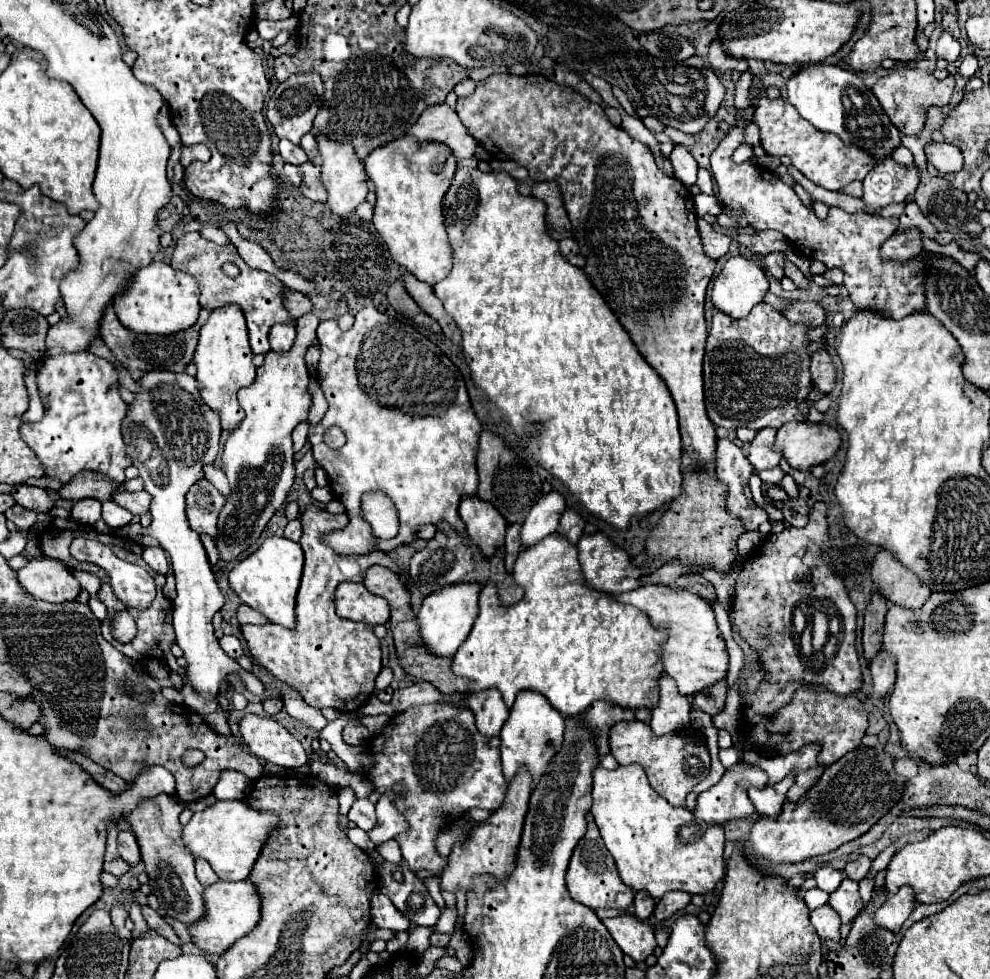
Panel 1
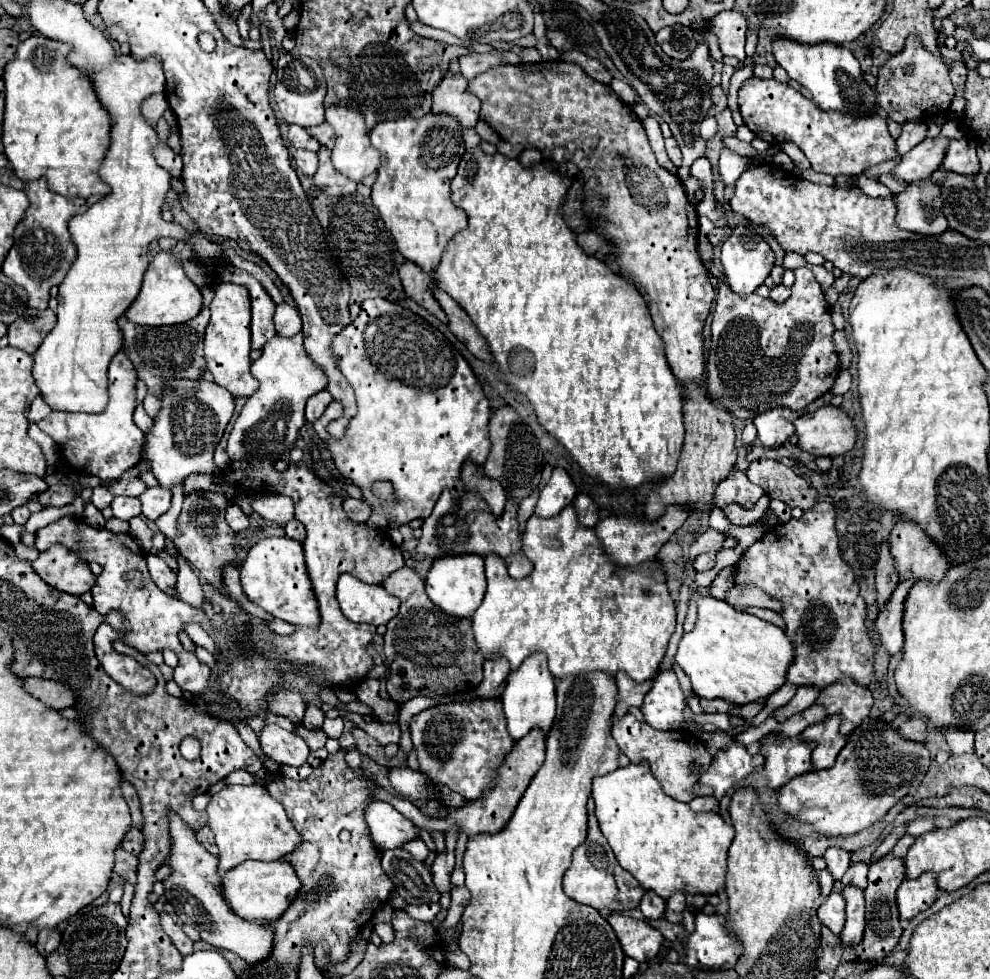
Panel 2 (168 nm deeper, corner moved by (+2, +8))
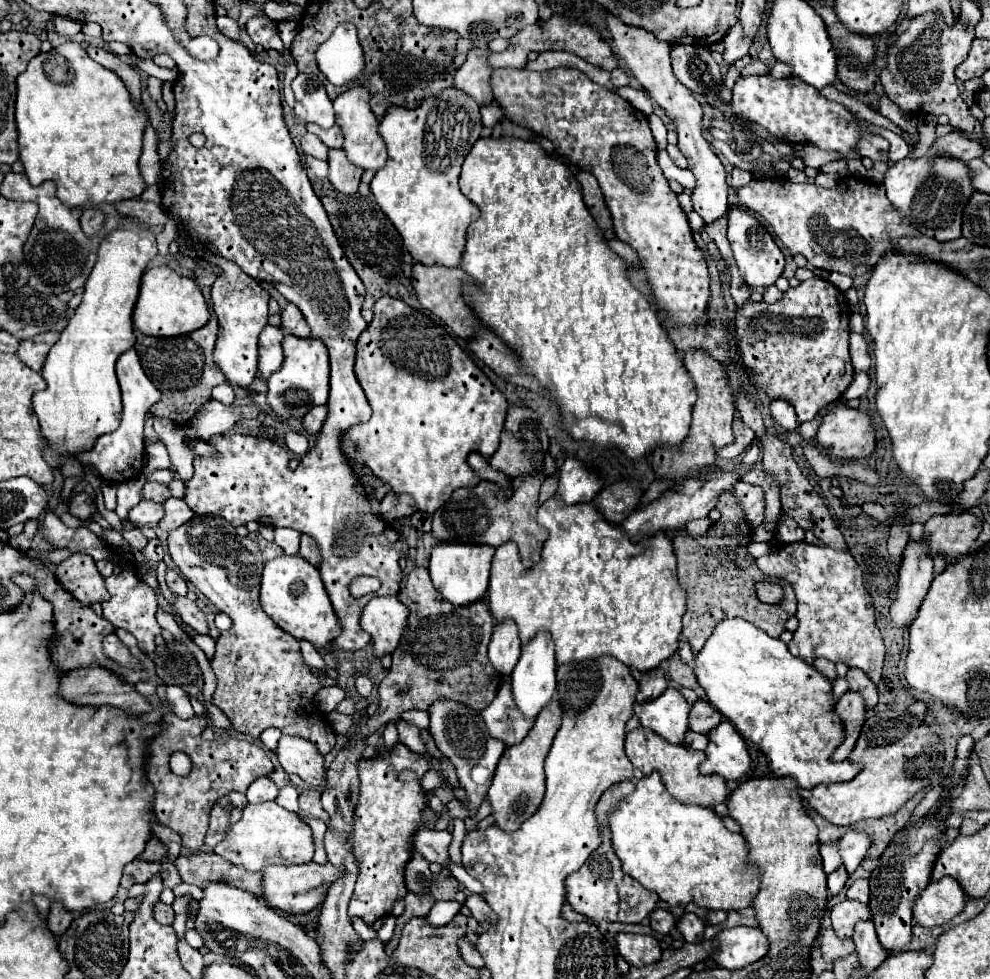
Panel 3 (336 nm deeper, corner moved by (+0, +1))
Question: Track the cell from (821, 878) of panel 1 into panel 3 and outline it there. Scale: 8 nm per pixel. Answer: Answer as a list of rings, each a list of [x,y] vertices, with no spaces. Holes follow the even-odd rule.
[[[848,831],[840,841],[838,841],[838,849],[840,849],[840,857],[842,857],[842,865],[846,869],[846,873],[854,873],[856,867],[862,863],[862,859],[866,857],[866,851],[870,847],[870,839],[866,833],[856,833],[856,831]]]

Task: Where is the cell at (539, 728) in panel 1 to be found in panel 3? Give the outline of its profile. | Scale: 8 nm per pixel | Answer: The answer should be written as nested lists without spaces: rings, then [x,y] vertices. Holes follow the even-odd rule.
[[[540,631],[528,645],[522,647],[518,665],[512,671],[512,697],[516,707],[520,707],[526,719],[536,719],[536,715],[552,701],[554,691],[556,691],[556,661],[552,639],[548,637],[548,631],[546,633]]]

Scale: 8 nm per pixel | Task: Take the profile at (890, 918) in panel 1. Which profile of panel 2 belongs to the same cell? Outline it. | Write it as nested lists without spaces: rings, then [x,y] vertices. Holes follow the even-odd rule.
[[[922,874],[916,880],[906,880],[898,888],[898,910],[902,920],[910,920],[916,914],[928,910],[938,898],[936,874]]]

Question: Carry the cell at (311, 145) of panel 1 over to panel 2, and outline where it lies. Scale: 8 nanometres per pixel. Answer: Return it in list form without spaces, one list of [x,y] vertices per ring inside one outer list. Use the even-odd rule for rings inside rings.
[[[324,122],[324,124],[320,124],[320,126],[312,126],[312,128],[310,128],[310,134],[314,134],[314,138],[318,138],[318,142],[320,142],[322,146],[328,146],[328,148],[334,146],[336,136],[334,136],[334,130],[332,130],[332,126],[330,126],[328,122]]]

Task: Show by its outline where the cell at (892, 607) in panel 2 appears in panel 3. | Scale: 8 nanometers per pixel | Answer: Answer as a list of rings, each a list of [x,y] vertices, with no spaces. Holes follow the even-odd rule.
[[[912,541],[904,551],[898,593],[890,605],[890,619],[896,629],[908,629],[914,621],[918,607],[928,593],[932,573],[934,569],[930,551],[920,541]]]

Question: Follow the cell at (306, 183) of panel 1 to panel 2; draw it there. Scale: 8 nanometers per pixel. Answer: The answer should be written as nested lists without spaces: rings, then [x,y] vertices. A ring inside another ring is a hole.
[[[326,146],[320,148],[318,156],[320,156],[320,166],[318,166],[318,172],[312,176],[312,180],[320,190],[324,190],[330,196],[342,196],[342,194],[356,192],[356,184],[344,174],[340,174],[336,168],[332,168],[332,160],[330,160],[332,152]]]

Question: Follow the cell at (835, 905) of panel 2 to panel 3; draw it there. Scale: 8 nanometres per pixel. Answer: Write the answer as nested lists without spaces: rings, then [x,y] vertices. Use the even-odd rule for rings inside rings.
[[[846,899],[832,907],[830,919],[832,919],[832,929],[834,929],[836,937],[848,939],[848,937],[852,937],[852,931],[854,931],[854,925],[858,919],[870,919],[870,909],[868,909],[868,905],[862,905],[860,901]]]

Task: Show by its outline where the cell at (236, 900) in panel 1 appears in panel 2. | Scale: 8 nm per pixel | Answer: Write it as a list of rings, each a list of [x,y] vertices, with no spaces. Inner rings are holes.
[[[246,860],[224,876],[224,896],[232,910],[246,920],[276,920],[300,892],[300,880],[290,862]]]

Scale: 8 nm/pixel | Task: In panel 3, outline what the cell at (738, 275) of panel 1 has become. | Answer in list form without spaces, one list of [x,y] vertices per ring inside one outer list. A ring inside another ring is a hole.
[[[730,209],[728,211],[728,241],[732,245],[736,267],[738,267],[740,275],[748,287],[766,289],[768,285],[772,285],[782,275],[782,269],[784,269],[782,251],[778,249],[778,245],[770,237],[770,233],[758,223],[758,219],[744,213],[742,209]]]

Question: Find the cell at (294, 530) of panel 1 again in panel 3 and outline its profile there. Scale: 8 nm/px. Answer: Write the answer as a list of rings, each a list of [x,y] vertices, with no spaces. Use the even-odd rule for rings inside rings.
[[[302,535],[302,541],[300,541],[300,555],[302,555],[308,563],[318,565],[318,561],[320,561],[320,557],[318,557],[318,545],[316,545],[316,541],[314,541],[312,537]]]

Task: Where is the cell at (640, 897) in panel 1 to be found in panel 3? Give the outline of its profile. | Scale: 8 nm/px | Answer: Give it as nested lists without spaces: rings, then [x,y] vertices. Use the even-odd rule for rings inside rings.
[[[654,909],[654,913],[648,919],[650,919],[650,927],[658,933],[664,933],[664,935],[670,933],[676,925],[676,919],[666,909]]]

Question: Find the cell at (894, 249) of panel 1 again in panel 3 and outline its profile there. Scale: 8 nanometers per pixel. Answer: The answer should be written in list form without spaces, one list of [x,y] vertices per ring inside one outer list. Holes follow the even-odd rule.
[[[906,157],[896,161],[894,167],[886,171],[884,189],[888,201],[904,215],[904,219],[908,219],[922,235],[936,241],[952,241],[960,237],[962,209],[974,193],[968,167],[952,157],[936,157],[934,161],[928,161],[926,157],[914,161]]]

